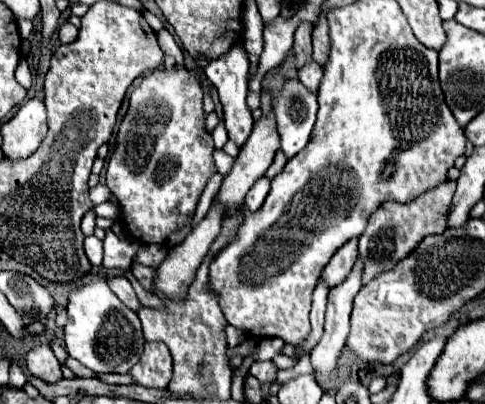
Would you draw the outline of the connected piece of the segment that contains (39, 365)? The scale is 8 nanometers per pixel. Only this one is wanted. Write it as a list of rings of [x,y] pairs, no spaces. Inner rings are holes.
[[[39,343],[33,349],[27,351],[25,355],[25,363],[31,375],[41,377],[47,383],[53,383],[57,379],[61,379],[61,363],[57,361],[57,357],[53,355],[53,351],[49,349],[47,343]]]

